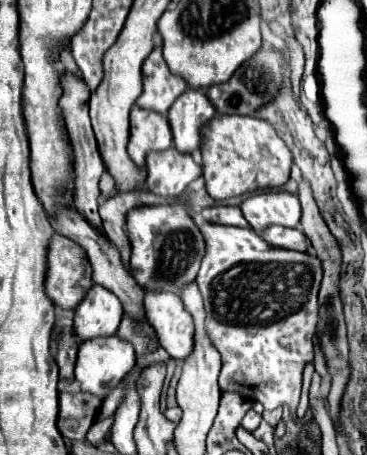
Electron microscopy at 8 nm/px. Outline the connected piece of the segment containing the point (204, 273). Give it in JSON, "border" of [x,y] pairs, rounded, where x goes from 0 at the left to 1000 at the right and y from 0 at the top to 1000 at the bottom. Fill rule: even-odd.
{"border":[[[537,488],[542,505],[559,523],[559,563],[548,571],[542,602],[531,611],[548,646],[553,646],[556,677],[564,681],[564,734],[580,752],[580,760],[602,778],[602,822],[597,822],[597,848],[608,862],[651,862],[673,879],[711,884],[728,901],[744,901],[755,892],[787,892],[798,914],[815,888],[820,870],[820,831],[826,831],[826,809],[837,796],[853,791],[853,734],[858,734],[858,712],[864,712],[864,642],[875,624],[875,576],[864,571],[858,558],[847,554],[809,554],[809,549],[777,549],[777,545],[749,545],[733,541],[689,501],[640,501],[640,497],[602,497],[602,492],[575,492],[575,488]]]}

